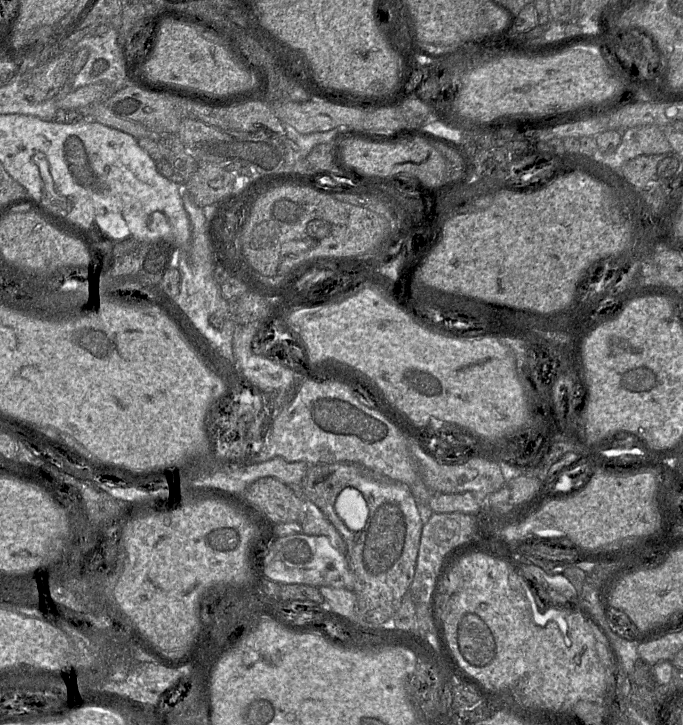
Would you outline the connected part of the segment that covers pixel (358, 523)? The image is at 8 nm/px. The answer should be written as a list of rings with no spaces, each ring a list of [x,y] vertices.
[[[346,488],[339,494],[335,510],[345,525],[353,531],[360,531],[366,524],[369,507],[361,492]]]

